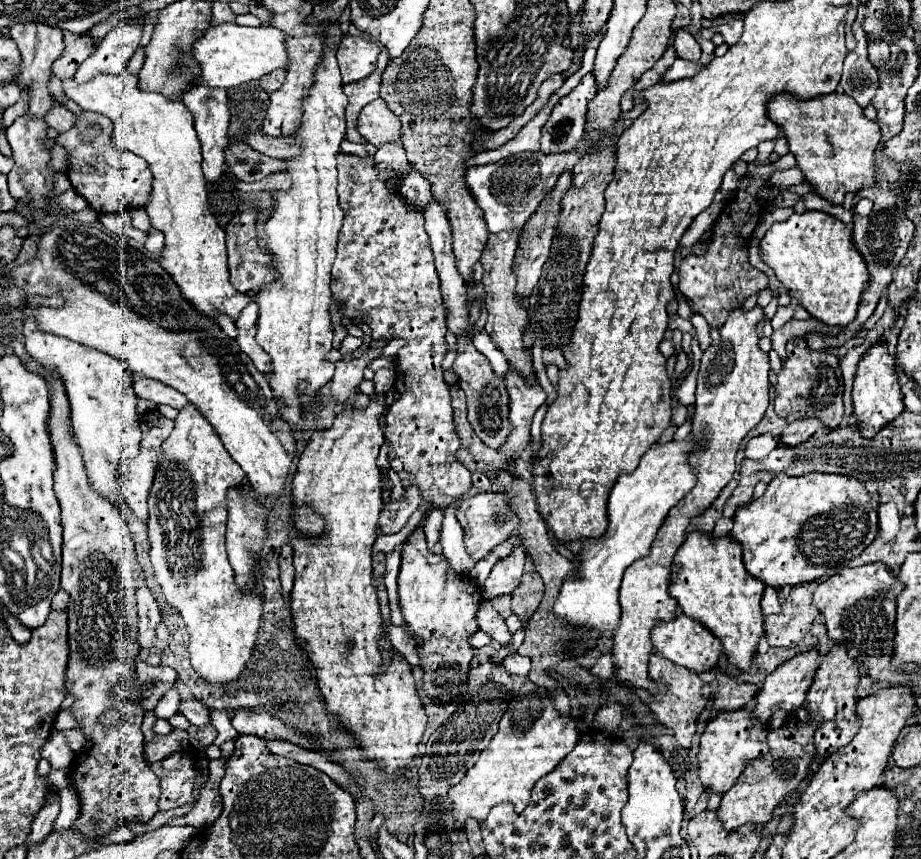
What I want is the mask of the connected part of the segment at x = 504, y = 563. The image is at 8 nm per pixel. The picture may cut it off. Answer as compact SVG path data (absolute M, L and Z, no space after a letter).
M518 547L512 551L512 555L498 561L482 585L482 597L512 593L520 583L522 569L524 569L524 557L526 557L524 549Z

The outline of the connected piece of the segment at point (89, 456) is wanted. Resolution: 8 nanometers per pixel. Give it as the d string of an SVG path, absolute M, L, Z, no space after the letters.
M32 317L24 319L24 339L26 351L48 371L56 371L64 381L72 409L72 427L86 463L90 487L108 499L122 517L126 517L122 513L122 505L126 501L120 487L120 463L124 459L136 457L140 451L140 415L136 411L136 395L132 391L130 371L126 369L126 363L66 337L42 333L38 331Z

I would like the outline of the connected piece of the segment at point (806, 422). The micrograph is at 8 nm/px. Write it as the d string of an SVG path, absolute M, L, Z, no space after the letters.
M798 419L794 423L790 423L784 433L780 435L782 439L782 445L798 445L806 439L810 439L818 429L826 429L826 425L822 423L822 419Z

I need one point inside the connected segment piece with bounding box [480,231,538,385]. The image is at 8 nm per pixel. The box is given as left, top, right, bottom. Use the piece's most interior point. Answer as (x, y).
(507, 319)

